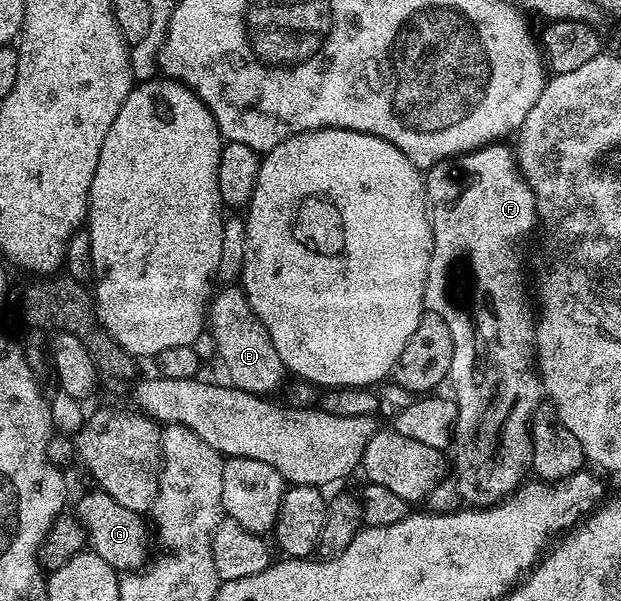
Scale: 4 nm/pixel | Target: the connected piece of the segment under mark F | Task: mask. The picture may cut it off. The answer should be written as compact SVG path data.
M505 144L480 146L479 149L472 150L470 154L459 154L456 158L449 158L445 162L435 164L424 175L424 180L429 223L433 229L433 251L425 285L425 306L431 312L443 316L443 324L451 328L451 344L453 345L451 368L447 379L448 385L453 385L451 397L457 403L457 427L453 430L451 447L454 474L452 477L457 483L457 491L462 503L473 508L496 506L498 502L522 485L526 477L524 476L525 470L527 474L530 469L533 452L531 423L534 412L543 402L543 387L535 369L535 318L534 315L529 315L529 306L525 303L525 278L521 275L521 254L517 251L521 237L531 233L533 225L535 227L538 225L537 201L533 196L533 190L521 176L514 151L510 147L508 150Z

